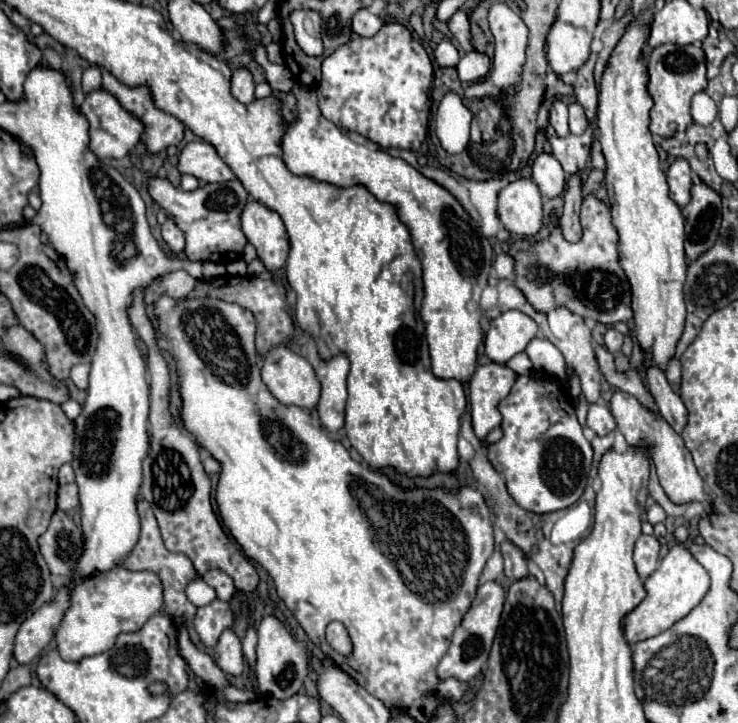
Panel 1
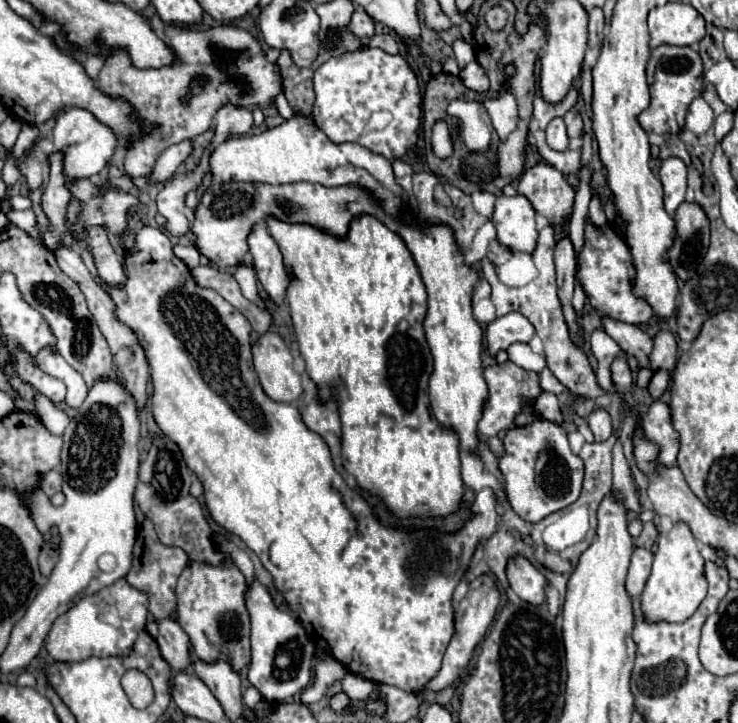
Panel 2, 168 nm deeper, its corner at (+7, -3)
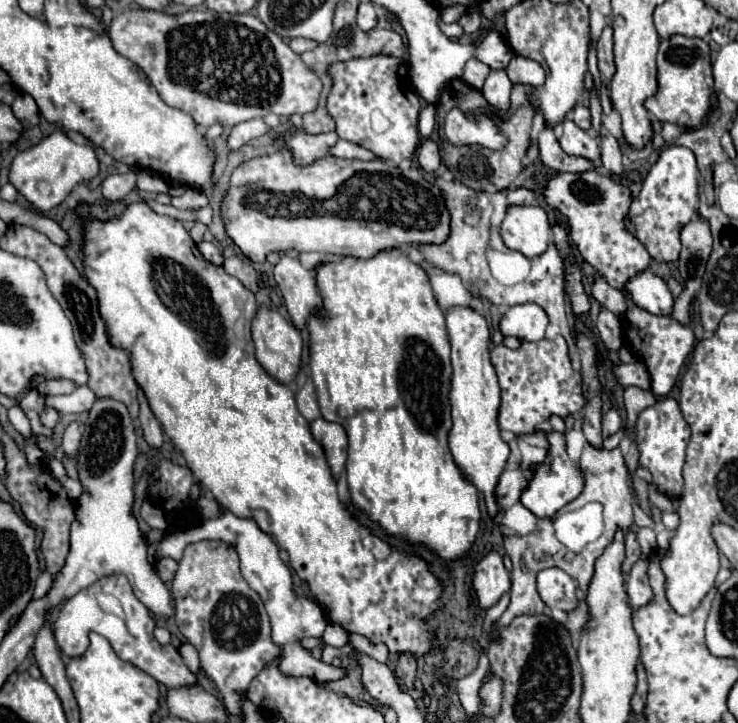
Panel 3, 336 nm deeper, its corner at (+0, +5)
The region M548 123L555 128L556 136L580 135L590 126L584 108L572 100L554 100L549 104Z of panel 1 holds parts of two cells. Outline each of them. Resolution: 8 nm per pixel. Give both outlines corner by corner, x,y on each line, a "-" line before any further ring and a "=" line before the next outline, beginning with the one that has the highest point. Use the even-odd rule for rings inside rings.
554,100
549,104
548,123
555,128
556,136
565,137
570,135
568,125
568,102
567,100
=
569,100
568,102
568,125
570,135
580,135
590,126
588,116
585,115
584,108

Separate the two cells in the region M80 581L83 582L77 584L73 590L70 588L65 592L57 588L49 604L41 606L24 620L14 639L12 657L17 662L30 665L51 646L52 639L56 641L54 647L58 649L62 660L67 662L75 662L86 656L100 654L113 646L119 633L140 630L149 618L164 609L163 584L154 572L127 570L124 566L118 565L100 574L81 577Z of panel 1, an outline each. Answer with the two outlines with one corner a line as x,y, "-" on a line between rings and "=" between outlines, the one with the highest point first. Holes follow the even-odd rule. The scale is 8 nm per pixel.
118,565
100,574
81,577
80,581
83,582
69,590
70,605
54,634
54,647
67,662
109,650
119,633
140,630
149,618
164,609
163,584
154,572
127,570
=
57,588
52,601
27,617
15,636
12,657
20,664
30,665
49,648
65,611
70,605
69,590

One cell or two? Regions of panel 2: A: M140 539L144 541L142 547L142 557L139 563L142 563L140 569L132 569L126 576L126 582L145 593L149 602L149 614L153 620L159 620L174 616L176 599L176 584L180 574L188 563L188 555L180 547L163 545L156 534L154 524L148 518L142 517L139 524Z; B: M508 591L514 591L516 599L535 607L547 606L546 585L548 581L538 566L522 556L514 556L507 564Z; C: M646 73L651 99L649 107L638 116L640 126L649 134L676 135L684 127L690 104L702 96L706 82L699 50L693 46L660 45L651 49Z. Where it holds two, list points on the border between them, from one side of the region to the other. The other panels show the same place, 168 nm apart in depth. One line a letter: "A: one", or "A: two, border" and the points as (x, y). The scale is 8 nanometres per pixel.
A: one
B: one
C: one

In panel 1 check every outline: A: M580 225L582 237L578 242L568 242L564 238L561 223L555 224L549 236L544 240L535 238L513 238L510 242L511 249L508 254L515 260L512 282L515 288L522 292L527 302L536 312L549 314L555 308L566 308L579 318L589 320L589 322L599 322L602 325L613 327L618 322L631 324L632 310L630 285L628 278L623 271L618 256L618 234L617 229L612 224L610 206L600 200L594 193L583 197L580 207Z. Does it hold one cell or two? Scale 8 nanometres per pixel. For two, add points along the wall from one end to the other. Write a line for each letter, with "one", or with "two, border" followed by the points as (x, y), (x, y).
A: one

